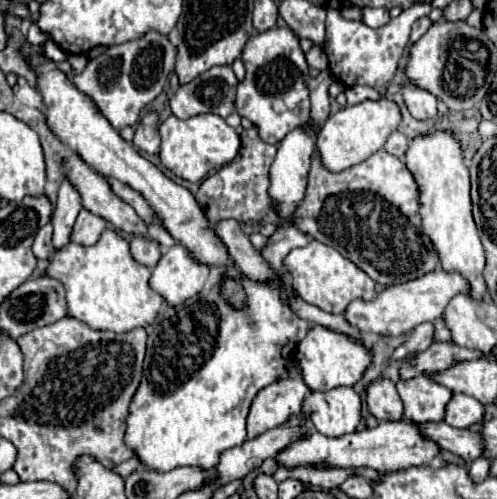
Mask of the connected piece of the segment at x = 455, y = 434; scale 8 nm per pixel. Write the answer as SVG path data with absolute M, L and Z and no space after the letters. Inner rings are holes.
M445 421L439 423L415 423L419 427L419 433L437 443L441 449L447 449L451 453L457 453L465 459L467 465L473 463L473 459L481 457L481 437L473 429L455 429L447 425Z

